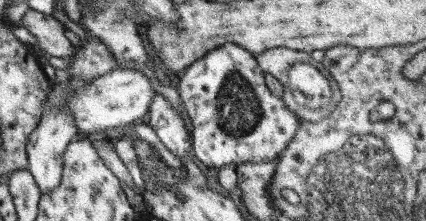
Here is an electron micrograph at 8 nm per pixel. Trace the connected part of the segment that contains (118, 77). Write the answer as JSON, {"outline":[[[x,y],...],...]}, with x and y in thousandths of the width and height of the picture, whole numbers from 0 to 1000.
{"outline":[[[265,312],[221,353],[216,376],[185,398],[181,416],[157,425],[138,385],[124,385],[120,425],[101,480],[99,520],[115,502],[115,484],[153,484],[176,548],[185,606],[209,602],[214,624],[237,620],[237,593],[256,579],[293,575],[296,566],[340,552],[350,480],[369,416],[354,394],[350,357],[317,312]]]}

